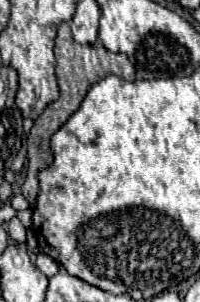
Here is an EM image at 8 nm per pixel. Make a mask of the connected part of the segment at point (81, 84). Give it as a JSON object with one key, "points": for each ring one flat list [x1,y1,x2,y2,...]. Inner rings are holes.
{"points":[[63,22,59,26,57,38,55,38,55,74,57,74,57,84,59,84,59,98,53,100,45,108,45,112,35,120,35,124,33,124,29,136,27,136,29,168,27,168,27,180,21,186,21,194,31,204,31,208,37,200,37,180,35,180,37,170,47,166,49,158,51,158,49,146,47,146,47,134,51,134,51,130,57,130,79,108,79,102,83,100,83,94,87,94,87,90,93,82,97,82,97,80,101,80,109,74,117,74,117,76,121,76,127,81,136,79,136,70,125,54,109,52,99,40,92,45,81,45,75,42,67,22]]}

